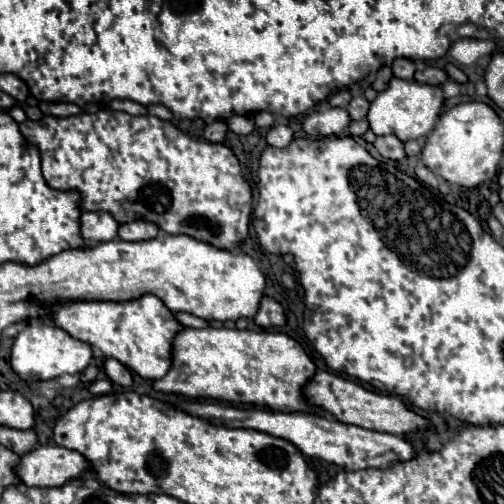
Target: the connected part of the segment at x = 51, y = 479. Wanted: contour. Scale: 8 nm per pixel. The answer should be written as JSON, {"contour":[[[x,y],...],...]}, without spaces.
{"contour":[[[35,446],[19,458],[15,472],[25,486],[53,488],[89,472],[89,464],[73,450],[61,446]]]}

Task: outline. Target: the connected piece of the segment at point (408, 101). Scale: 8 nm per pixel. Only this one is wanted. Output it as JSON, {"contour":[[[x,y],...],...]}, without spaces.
{"contour":[[[391,78],[389,86],[377,94],[377,98],[371,102],[367,120],[369,120],[369,128],[377,134],[395,134],[401,142],[407,140],[417,140],[427,136],[437,118],[443,112],[443,88],[441,86],[429,86],[429,84],[419,84],[419,82],[409,82],[409,80],[401,80],[401,78]]]}

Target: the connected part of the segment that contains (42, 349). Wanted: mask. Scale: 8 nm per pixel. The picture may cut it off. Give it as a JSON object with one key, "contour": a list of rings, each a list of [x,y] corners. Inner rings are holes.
{"contour":[[[27,324],[13,342],[11,366],[23,380],[51,380],[61,374],[79,374],[91,362],[91,346],[71,338],[65,330],[49,324]]]}

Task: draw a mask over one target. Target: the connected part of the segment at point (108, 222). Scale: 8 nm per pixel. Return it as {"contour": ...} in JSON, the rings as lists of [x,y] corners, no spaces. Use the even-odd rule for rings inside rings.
{"contour":[[[85,212],[81,216],[81,234],[91,244],[117,238],[117,230],[119,224],[113,216],[109,216],[109,212]]]}

